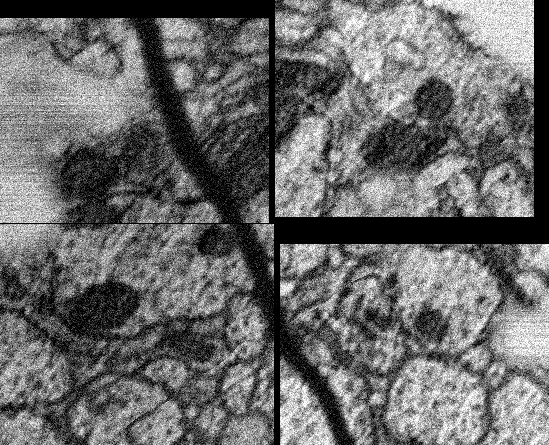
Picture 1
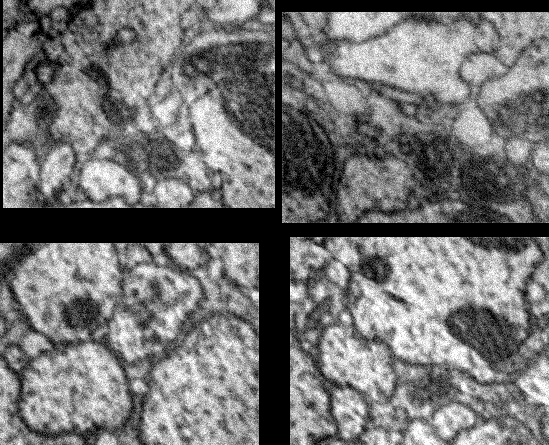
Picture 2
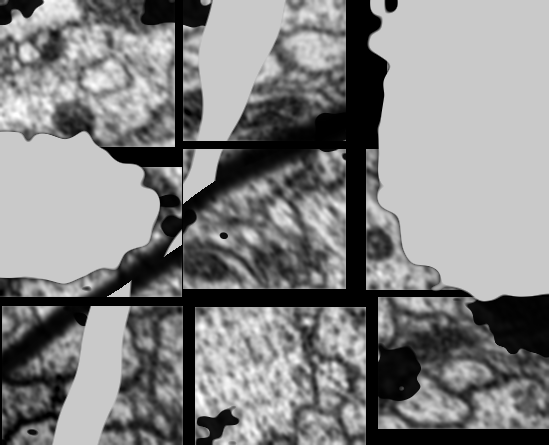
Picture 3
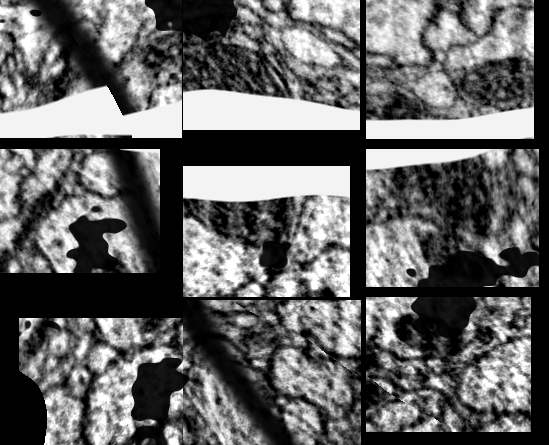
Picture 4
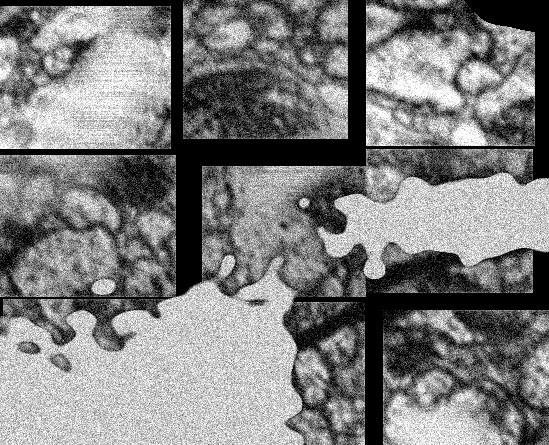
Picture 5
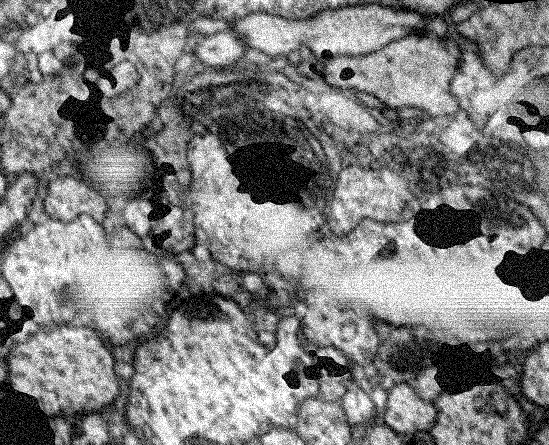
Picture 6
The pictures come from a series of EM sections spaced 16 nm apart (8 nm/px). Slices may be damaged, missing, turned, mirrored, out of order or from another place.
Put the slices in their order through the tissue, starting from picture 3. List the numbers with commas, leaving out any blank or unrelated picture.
3, 6, 4, 1, 5, 2

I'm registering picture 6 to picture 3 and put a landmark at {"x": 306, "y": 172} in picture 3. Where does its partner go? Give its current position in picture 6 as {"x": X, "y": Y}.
{"x": 323, "y": 226}

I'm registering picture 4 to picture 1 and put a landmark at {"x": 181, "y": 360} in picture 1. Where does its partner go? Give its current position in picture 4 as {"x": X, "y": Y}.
{"x": 385, "y": 405}

